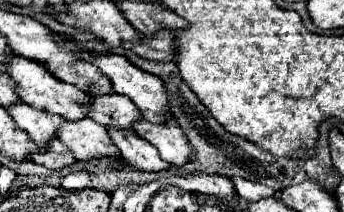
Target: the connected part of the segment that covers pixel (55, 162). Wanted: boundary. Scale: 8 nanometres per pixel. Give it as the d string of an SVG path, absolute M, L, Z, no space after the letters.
M53 138L45 150L33 154L33 160L37 164L43 164L43 166L51 168L51 170L59 170L63 166L73 164L75 156L69 152L69 148L65 148L63 142L59 142L59 138Z

